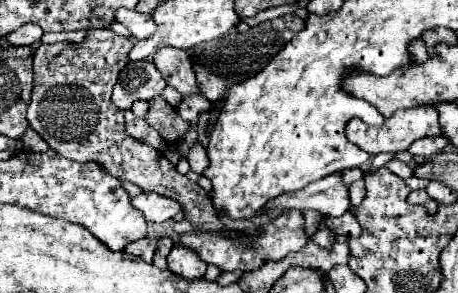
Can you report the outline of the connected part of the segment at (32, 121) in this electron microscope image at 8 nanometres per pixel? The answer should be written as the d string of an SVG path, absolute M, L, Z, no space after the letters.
M89 29L89 47L87 43L79 45L77 49L71 49L67 43L57 45L39 45L39 49L33 55L33 95L31 105L27 109L27 121L29 125L47 141L49 149L57 151L59 155L73 159L73 161L95 161L101 165L109 175L115 175L117 179L127 179L141 187L143 191L153 191L165 197L175 199L181 203L181 211L185 219L197 227L197 231L227 231L221 219L213 213L213 205L209 203L209 193L206 193L193 181L189 181L185 175L181 175L175 165L157 149L151 145L137 141L127 135L125 131L125 119L123 113L113 107L111 93L113 85L117 83L119 71L129 63L129 51L133 49L131 37L121 37L113 33L111 29Z

